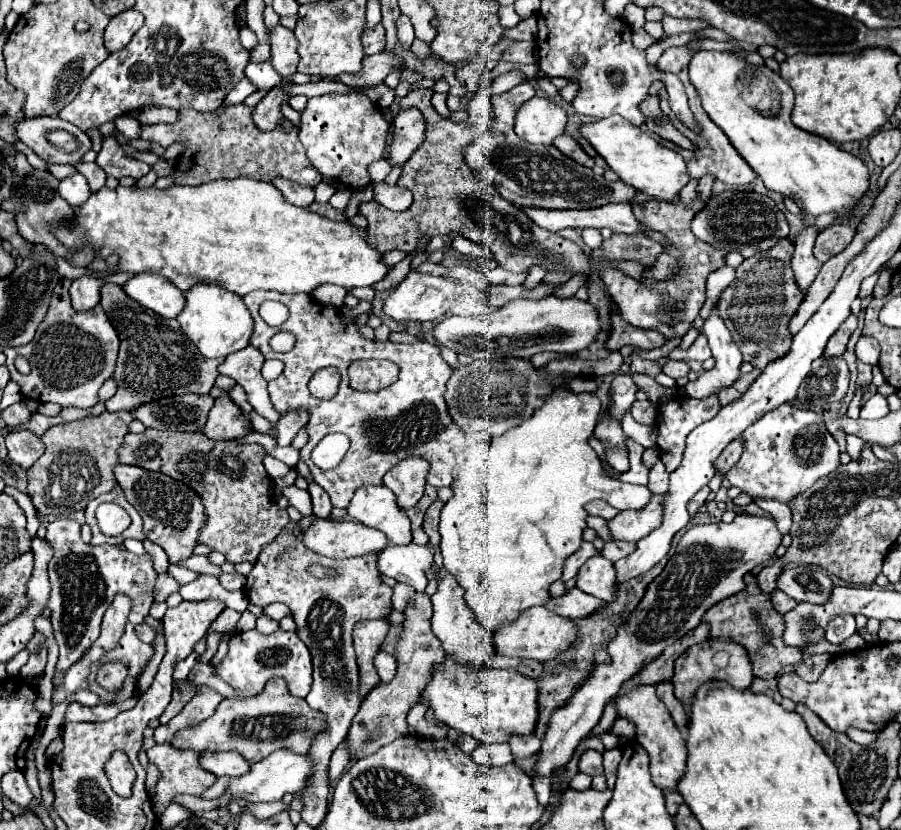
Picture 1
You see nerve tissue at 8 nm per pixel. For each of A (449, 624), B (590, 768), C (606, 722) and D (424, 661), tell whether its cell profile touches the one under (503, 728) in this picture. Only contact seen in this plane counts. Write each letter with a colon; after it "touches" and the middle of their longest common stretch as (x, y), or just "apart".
A: touches (465, 665)
B: apart
C: apart
D: touches (431, 677)

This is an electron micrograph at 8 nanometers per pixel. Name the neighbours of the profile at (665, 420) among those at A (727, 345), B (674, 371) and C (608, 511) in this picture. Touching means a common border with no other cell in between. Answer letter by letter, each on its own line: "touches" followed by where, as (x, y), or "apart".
A: touches (697, 397)
B: apart
C: apart

